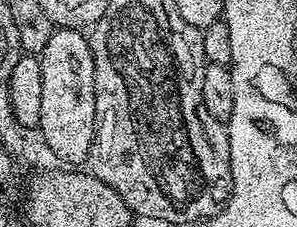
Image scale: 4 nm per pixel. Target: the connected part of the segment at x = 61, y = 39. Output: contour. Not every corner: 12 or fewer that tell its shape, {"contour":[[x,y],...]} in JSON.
{"contour":[[85,31],[40,53],[37,131],[63,165],[94,141],[94,63]]}

